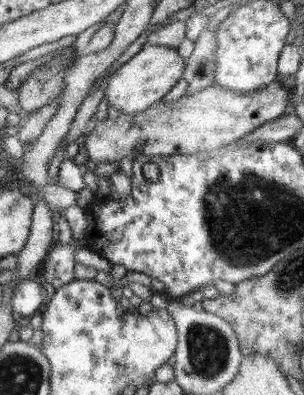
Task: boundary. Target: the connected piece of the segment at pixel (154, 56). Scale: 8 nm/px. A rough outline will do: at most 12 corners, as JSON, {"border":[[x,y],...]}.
{"border":[[145,43],[110,75],[123,115],[165,98],[183,77],[177,49]]}

